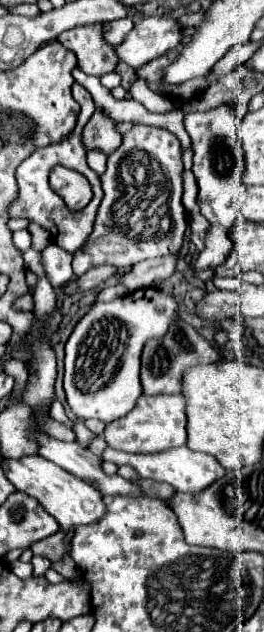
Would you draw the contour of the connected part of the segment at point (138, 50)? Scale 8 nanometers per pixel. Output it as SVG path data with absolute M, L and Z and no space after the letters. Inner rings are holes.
M148 17L136 21L134 29L114 49L118 59L134 69L166 55L182 41L182 27L170 17Z

